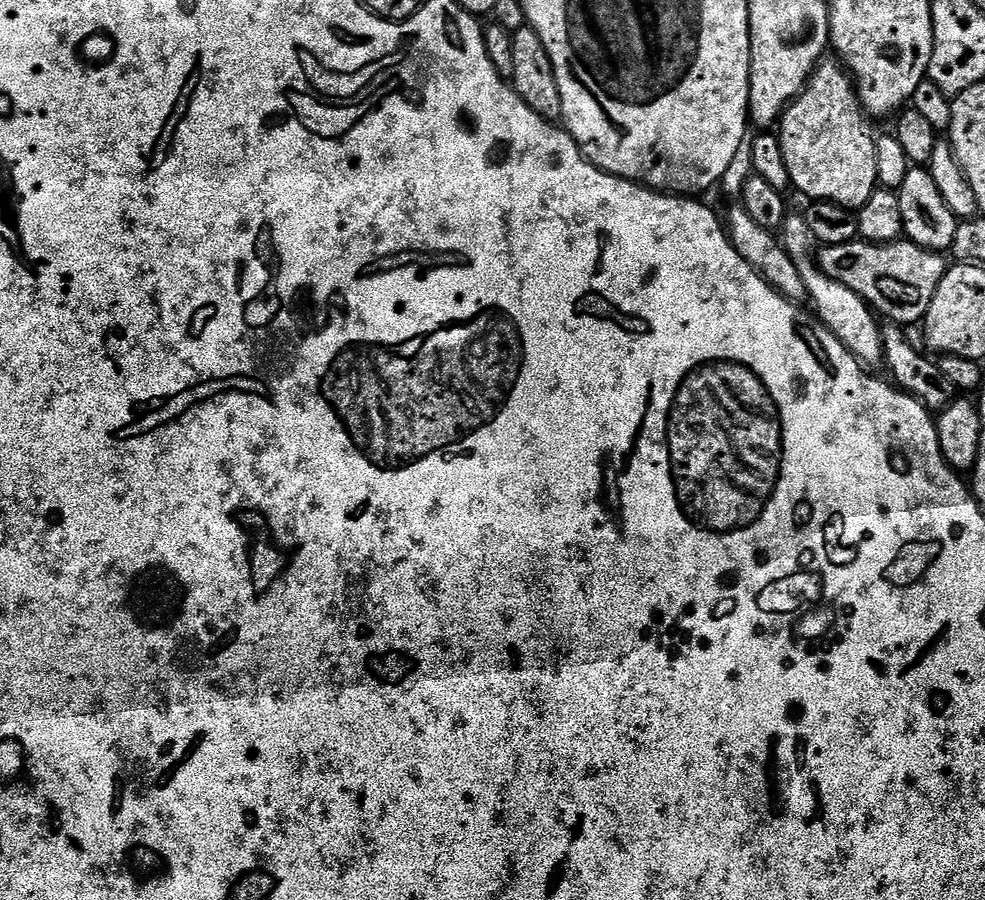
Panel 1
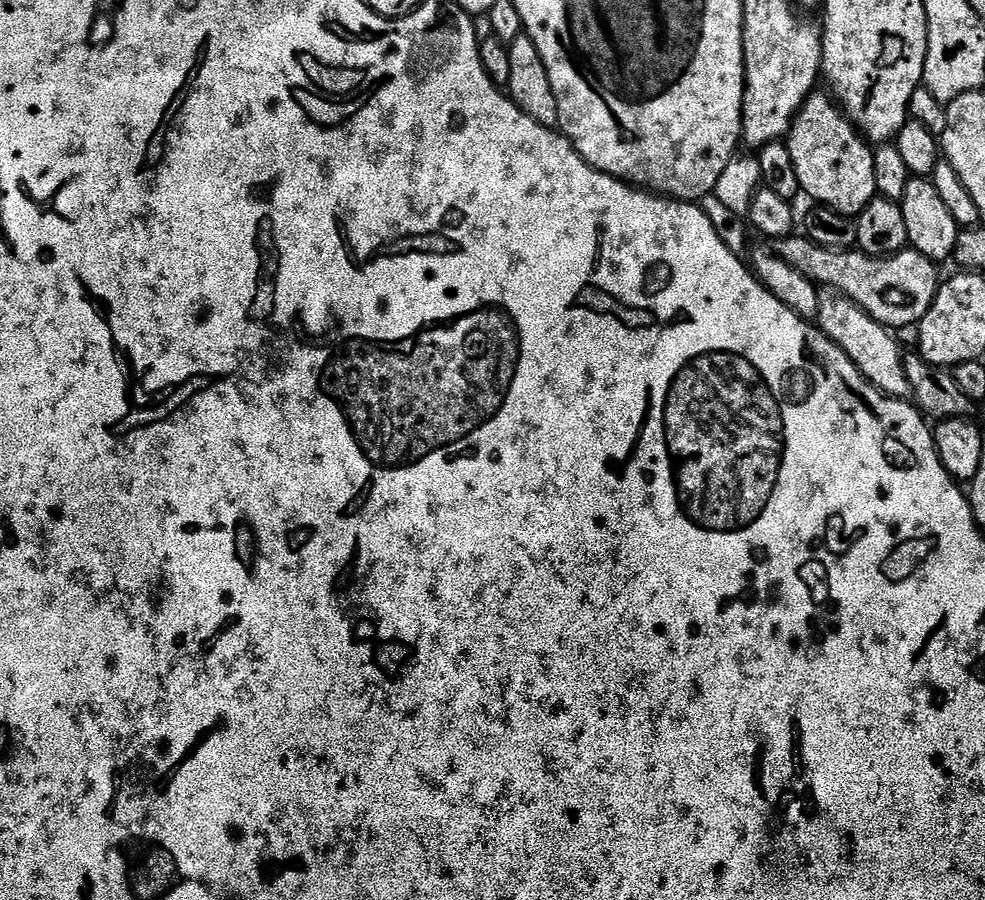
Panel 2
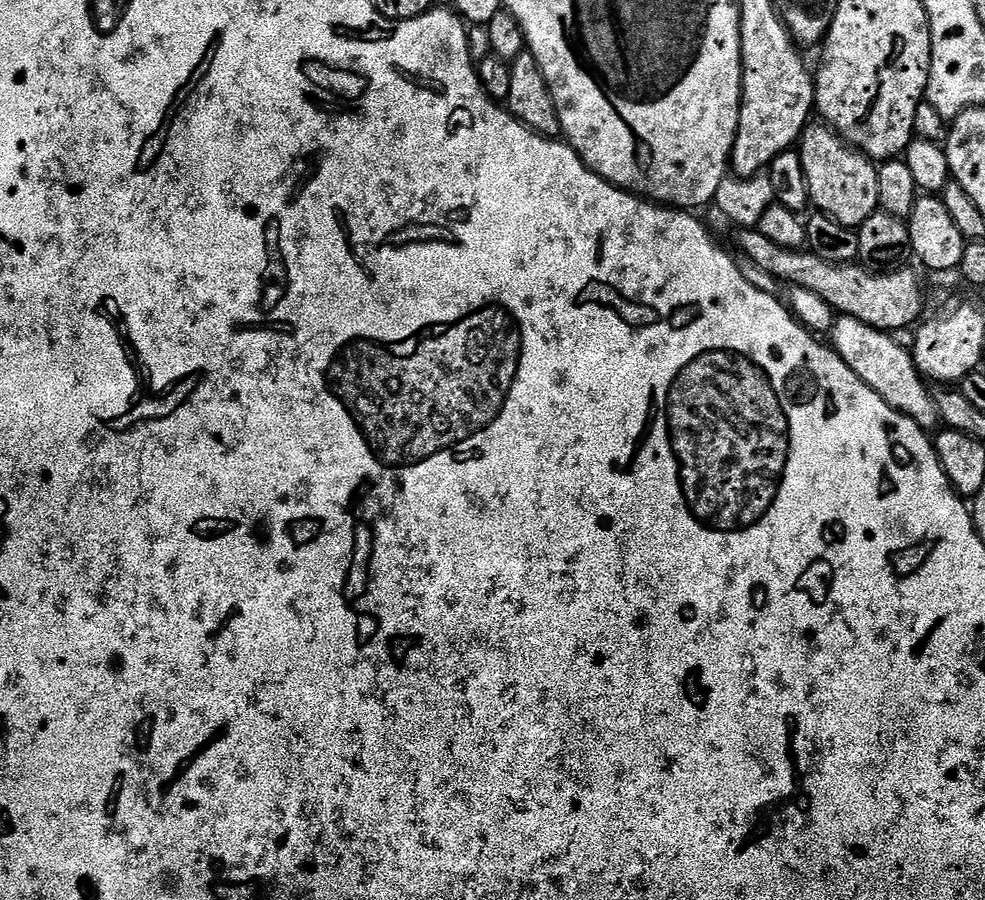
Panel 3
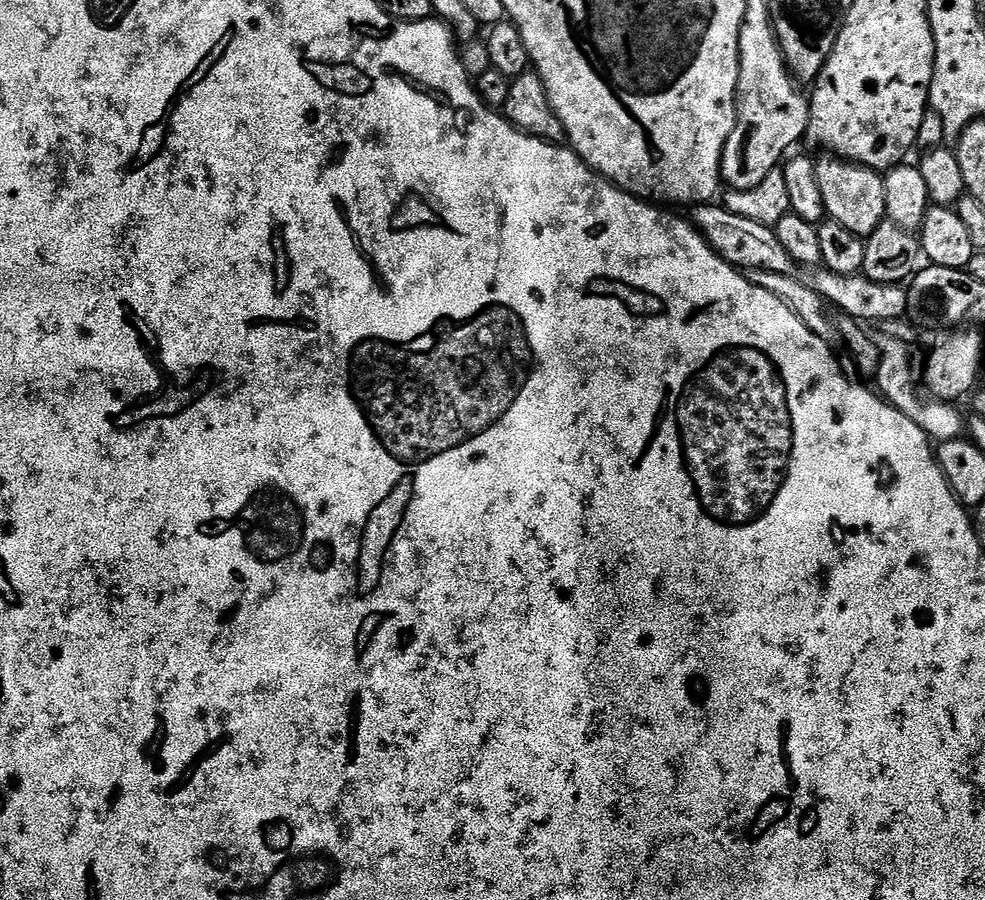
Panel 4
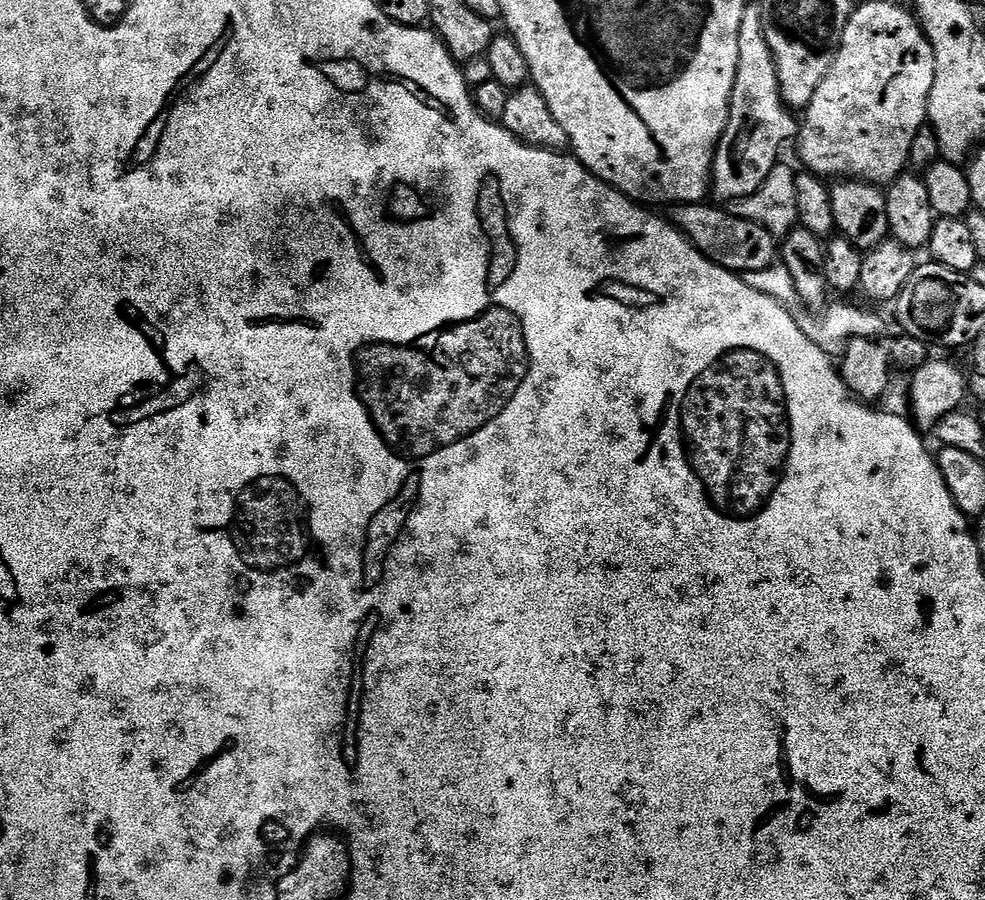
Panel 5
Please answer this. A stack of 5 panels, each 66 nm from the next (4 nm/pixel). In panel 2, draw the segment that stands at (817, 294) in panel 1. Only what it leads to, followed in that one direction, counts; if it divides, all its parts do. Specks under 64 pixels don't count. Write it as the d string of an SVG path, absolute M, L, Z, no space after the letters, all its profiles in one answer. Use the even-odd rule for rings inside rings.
M824 290L820 294L816 322L820 331L830 337L854 362L854 366L863 374L867 383L873 384L889 398L904 398L909 395L904 370L905 353L900 352L899 342L892 337L895 335L874 318L870 318L866 310L862 310L840 293Z

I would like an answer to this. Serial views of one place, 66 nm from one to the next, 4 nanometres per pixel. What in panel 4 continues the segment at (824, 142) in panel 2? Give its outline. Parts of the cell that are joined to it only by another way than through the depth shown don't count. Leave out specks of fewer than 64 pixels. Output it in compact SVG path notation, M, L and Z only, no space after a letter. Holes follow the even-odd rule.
M831 154L821 157L821 160L815 161L816 189L820 191L827 219L842 222L846 230L868 237L886 220L886 186L883 175L877 169L865 168L862 164L853 164Z

